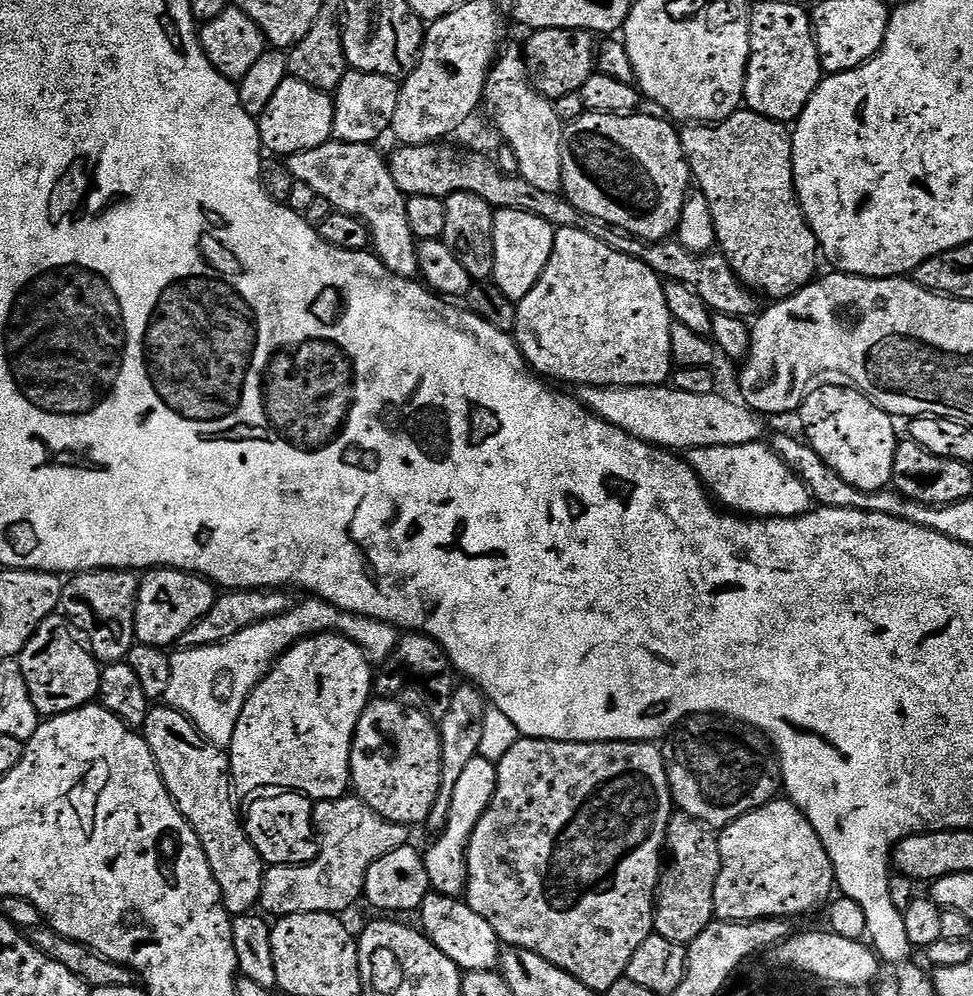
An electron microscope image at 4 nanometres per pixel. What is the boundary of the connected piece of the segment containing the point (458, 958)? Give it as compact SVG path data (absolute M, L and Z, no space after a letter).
M429 894L418 909L419 916L419 927L428 941L438 946L438 950L442 950L442 954L446 954L446 958L450 958L450 962L454 962L464 972L490 972L499 965L502 945L498 934L494 934L494 926L490 926L486 918L474 914L474 910L470 910L463 899Z

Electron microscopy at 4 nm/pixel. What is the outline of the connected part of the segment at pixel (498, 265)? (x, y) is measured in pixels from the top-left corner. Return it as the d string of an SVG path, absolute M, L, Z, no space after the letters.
M502 208L496 212L492 280L506 298L518 302L534 290L538 278L542 278L542 270L546 270L546 262L550 262L555 237L556 229L552 224L534 214L517 208Z

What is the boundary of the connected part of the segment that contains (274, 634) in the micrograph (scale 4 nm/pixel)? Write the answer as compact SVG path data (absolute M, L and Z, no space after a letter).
M308 598L301 608L293 606L274 618L246 626L246 630L234 634L234 638L221 644L173 651L170 690L166 690L164 695L167 707L175 708L184 715L215 748L231 749L234 726L242 714L244 703L248 701L248 695L271 672L273 664L298 641L321 632L345 636L350 642L354 642L354 646L361 648L366 658L376 666L390 658L401 637L393 624L350 614L325 600Z

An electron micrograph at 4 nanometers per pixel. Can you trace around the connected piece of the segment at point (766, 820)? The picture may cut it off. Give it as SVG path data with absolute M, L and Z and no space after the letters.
M777 798L756 808L733 824L727 824L719 833L718 839L722 870L718 870L718 882L714 886L715 919L747 922L804 916L807 912L814 911L820 903L823 905L833 895L831 892L834 892L836 879L830 854L826 854L826 846L822 846L814 826L810 826L804 813L791 799Z

